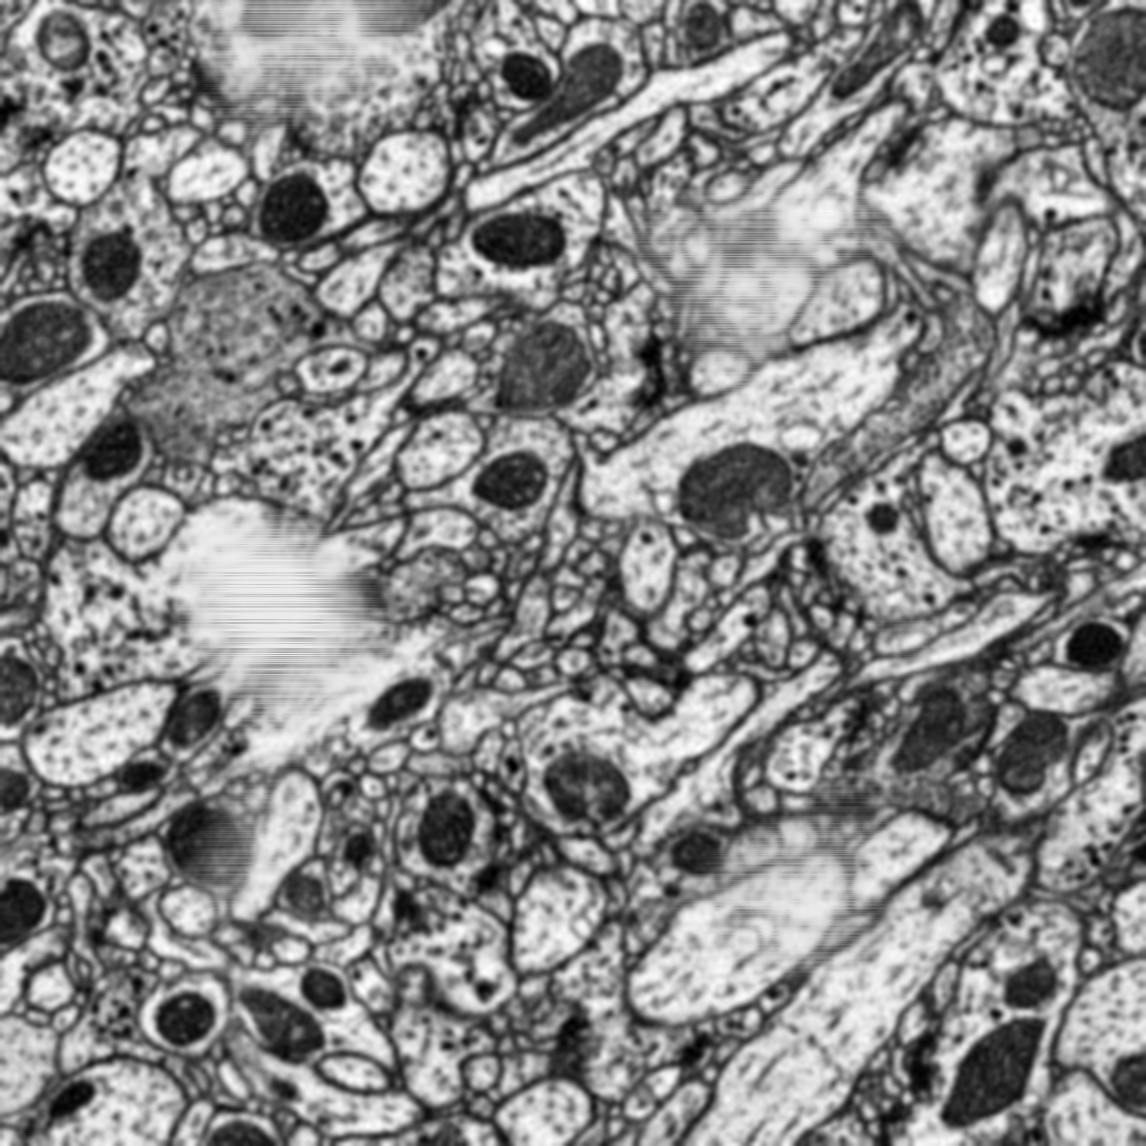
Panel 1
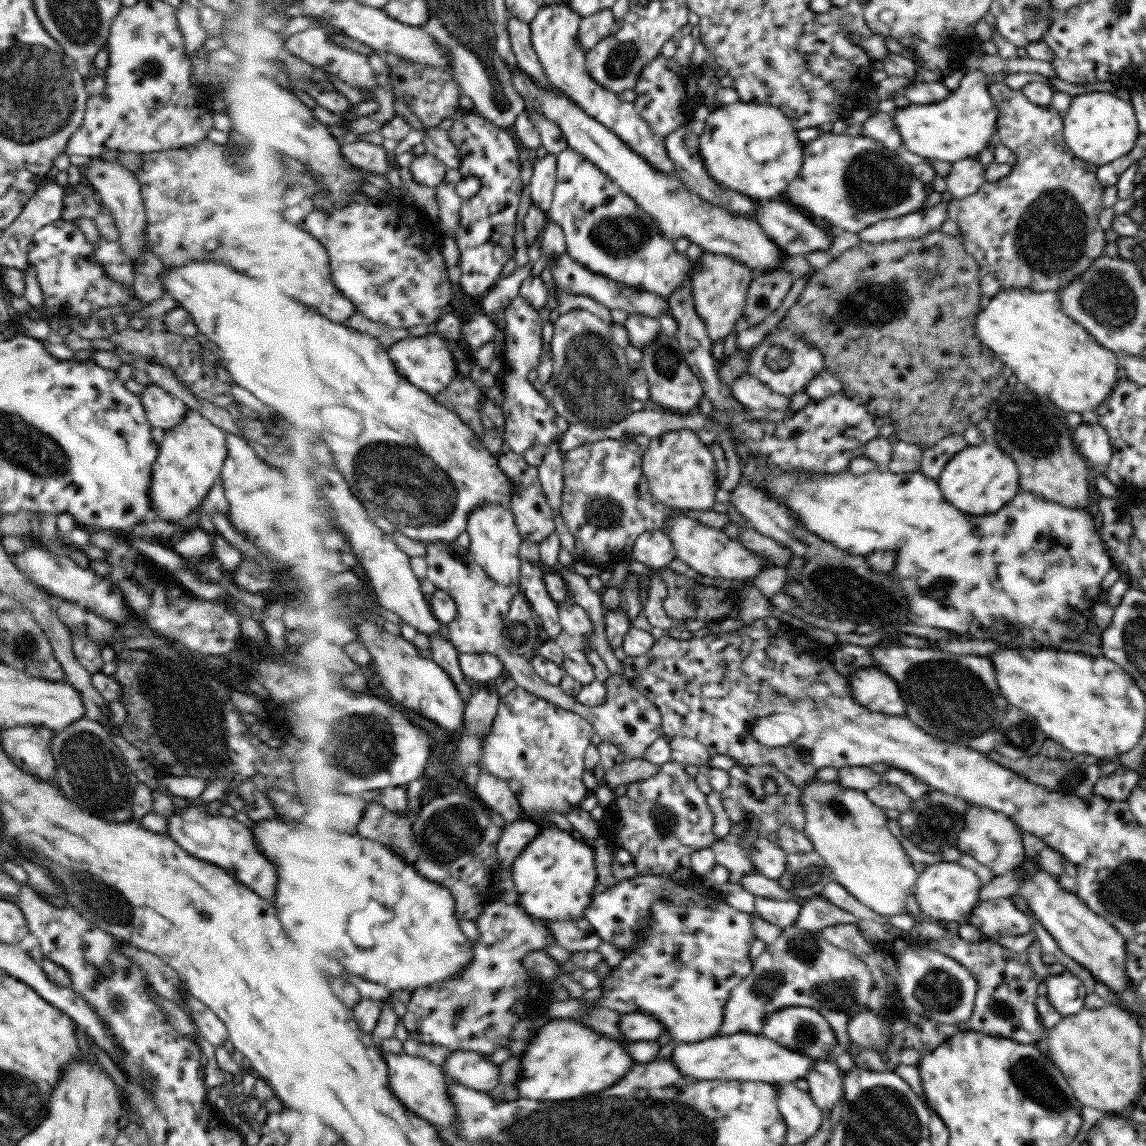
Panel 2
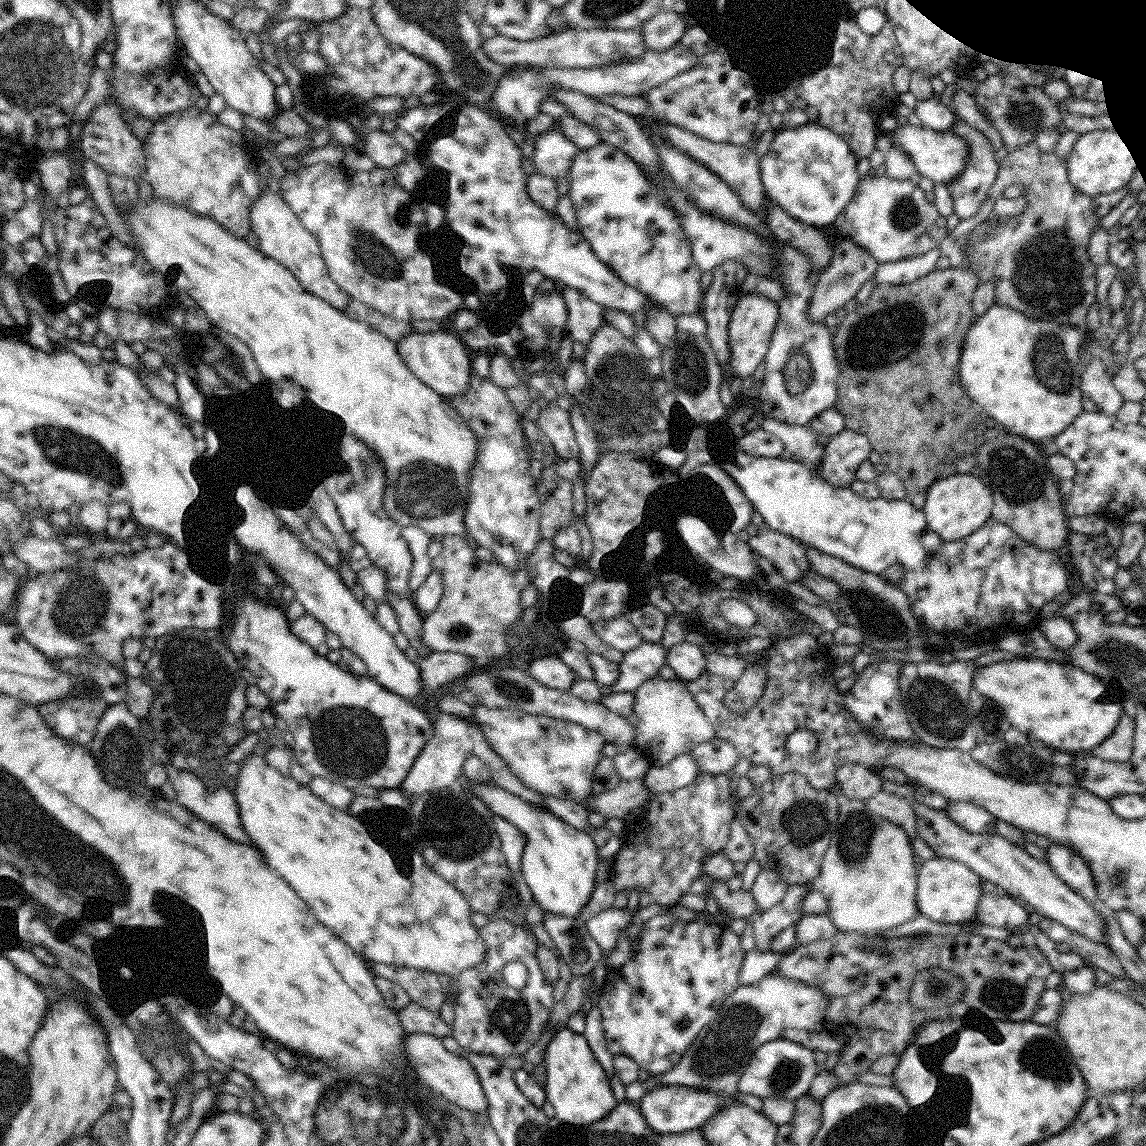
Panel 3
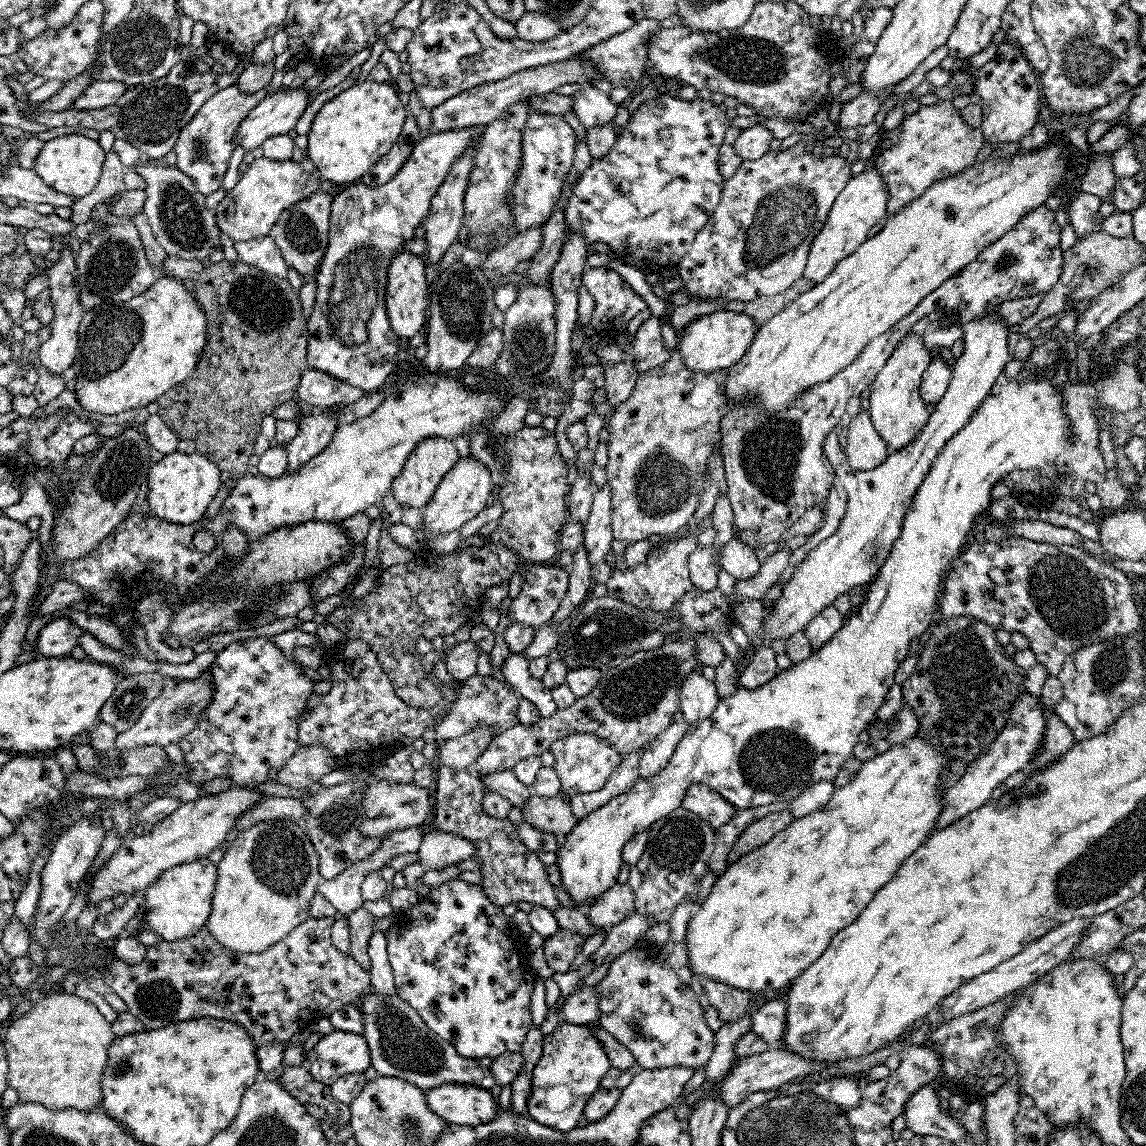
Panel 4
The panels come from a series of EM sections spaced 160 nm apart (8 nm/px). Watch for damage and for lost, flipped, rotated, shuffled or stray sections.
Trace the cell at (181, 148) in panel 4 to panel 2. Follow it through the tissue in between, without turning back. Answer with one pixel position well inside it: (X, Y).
(966, 178)

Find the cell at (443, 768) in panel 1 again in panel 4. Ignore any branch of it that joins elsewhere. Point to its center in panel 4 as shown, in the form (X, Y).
(556, 816)

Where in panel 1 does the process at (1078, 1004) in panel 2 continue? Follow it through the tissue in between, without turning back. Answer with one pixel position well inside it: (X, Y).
(49, 989)

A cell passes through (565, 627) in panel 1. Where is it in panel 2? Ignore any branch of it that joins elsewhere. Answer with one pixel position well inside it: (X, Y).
(531, 583)

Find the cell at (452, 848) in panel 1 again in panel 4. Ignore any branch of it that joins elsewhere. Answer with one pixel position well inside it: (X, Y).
(510, 871)

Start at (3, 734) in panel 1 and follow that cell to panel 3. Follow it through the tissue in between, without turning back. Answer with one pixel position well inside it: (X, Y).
(1122, 653)

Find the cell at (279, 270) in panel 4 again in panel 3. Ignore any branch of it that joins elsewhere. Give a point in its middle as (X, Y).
(907, 271)

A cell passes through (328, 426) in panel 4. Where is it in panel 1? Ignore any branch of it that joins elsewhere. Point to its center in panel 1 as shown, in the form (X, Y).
(385, 368)

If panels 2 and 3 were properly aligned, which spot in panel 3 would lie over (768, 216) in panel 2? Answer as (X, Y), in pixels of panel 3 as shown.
(809, 247)

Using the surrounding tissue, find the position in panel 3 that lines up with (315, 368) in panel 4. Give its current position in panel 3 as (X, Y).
(830, 405)

